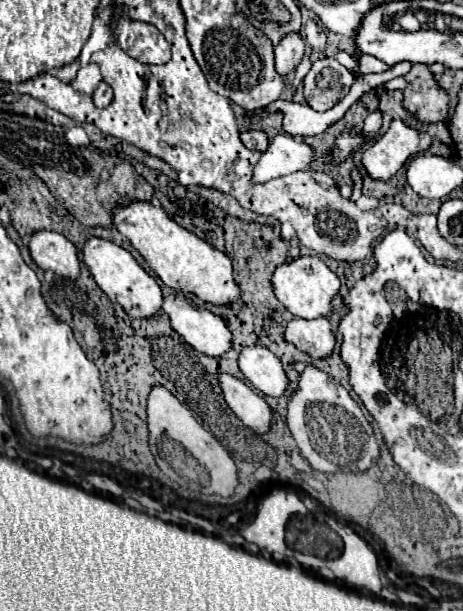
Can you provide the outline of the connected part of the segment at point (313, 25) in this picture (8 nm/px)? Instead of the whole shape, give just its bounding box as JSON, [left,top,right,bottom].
[304,19,326,51]

